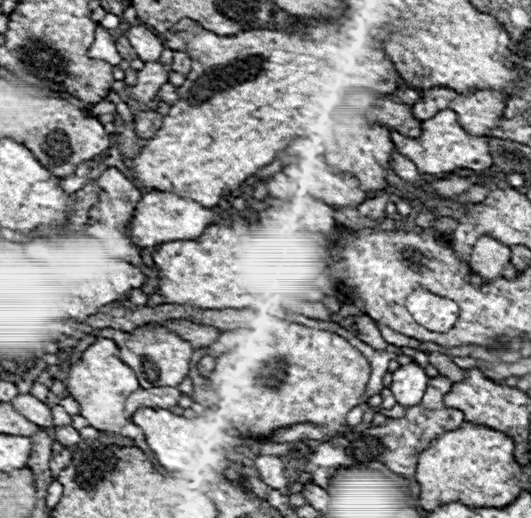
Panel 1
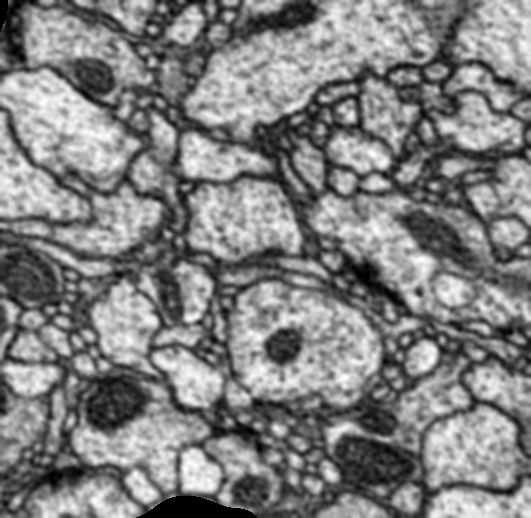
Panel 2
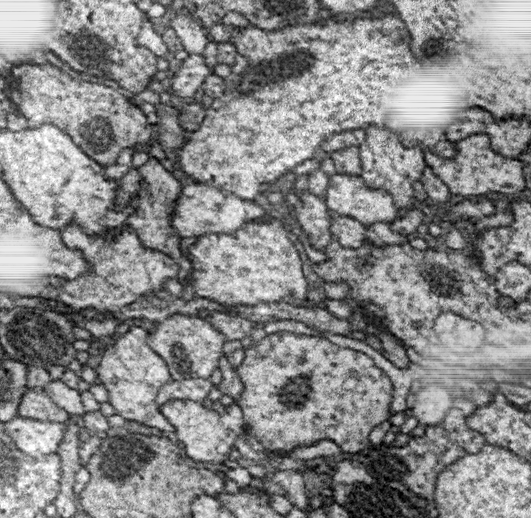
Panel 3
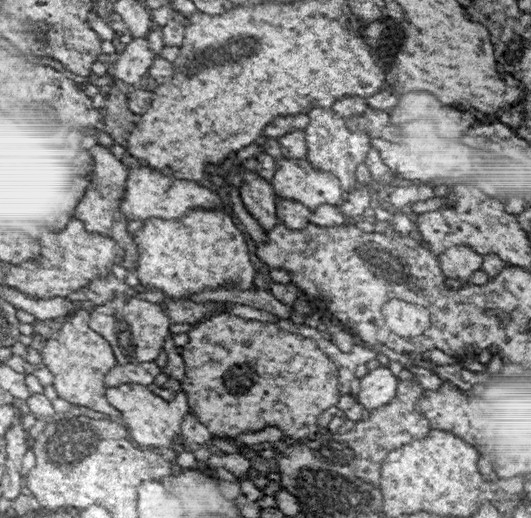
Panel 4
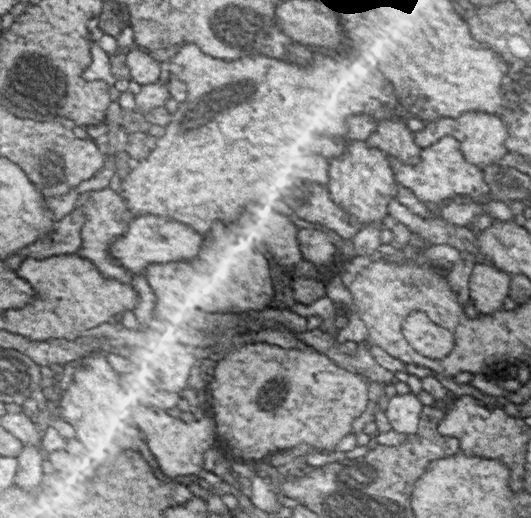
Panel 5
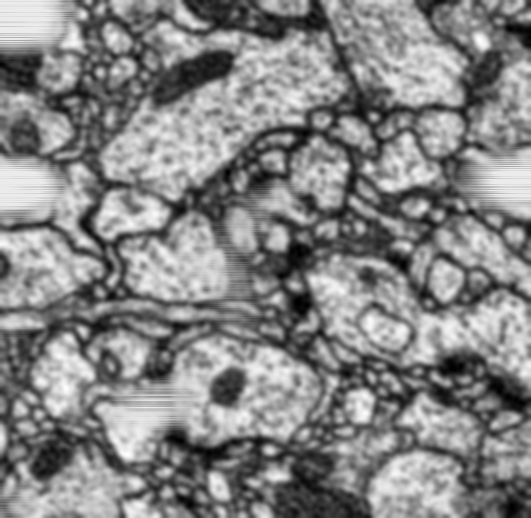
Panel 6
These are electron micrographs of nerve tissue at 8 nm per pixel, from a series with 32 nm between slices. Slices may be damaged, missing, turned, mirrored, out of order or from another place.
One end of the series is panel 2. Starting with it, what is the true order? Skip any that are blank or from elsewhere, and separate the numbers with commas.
2, 4, 3, 1, 6, 5

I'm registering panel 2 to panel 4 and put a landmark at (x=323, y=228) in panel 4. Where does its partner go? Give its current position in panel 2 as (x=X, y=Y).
(x=373, y=197)

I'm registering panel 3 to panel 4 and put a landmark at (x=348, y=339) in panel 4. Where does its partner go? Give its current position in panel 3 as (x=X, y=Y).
(x=403, y=355)

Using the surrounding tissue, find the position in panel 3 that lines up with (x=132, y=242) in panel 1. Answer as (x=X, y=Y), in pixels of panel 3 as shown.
(x=170, y=233)

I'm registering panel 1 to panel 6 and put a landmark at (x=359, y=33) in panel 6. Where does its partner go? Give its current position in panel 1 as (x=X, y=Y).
(x=394, y=13)

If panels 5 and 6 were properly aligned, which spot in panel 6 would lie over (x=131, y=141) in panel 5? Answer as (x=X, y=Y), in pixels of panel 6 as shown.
(x=104, y=113)

